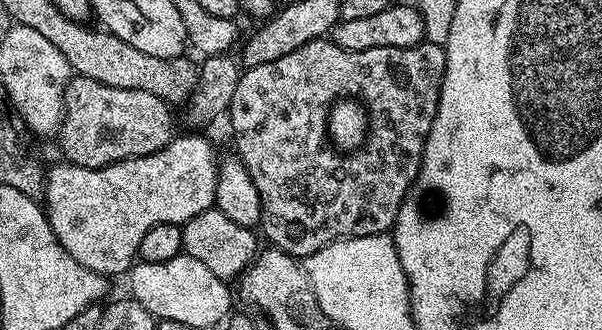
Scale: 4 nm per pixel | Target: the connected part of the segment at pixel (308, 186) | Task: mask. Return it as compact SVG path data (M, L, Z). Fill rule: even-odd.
M321 39L298 47L298 51L290 51L290 55L282 55L282 59L274 59L274 63L262 63L262 67L241 72L226 118L232 124L232 137L236 140L235 156L246 167L258 191L258 225L264 228L271 248L281 249L297 259L306 259L335 241L387 234L395 226L400 204L420 174L424 140L430 135L445 67L443 45L421 43L414 47L370 47L366 51L350 51L338 47L331 39ZM372 75L378 75L378 93L388 93L384 95L384 101L402 103L402 111L406 111L400 115L402 131L398 131L398 147L382 167L384 175L370 175L374 169L370 169L366 155L354 159L354 155L326 155L320 151L322 119L328 101L344 97L366 103L368 97L372 99Z

